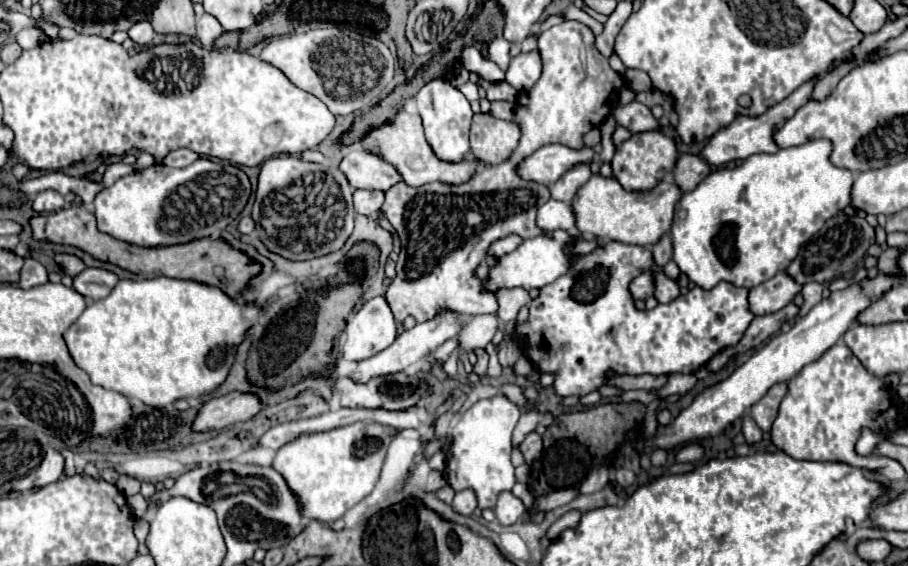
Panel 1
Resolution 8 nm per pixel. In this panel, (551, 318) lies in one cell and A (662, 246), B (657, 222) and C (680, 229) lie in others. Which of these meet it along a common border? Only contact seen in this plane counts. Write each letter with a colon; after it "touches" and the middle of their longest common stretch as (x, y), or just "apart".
A: touches (652, 255)
B: touches (627, 243)
C: touches (718, 283)

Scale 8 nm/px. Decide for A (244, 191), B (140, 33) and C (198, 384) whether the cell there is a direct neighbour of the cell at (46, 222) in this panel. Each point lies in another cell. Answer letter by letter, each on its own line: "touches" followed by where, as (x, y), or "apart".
A: touches (146, 246)
B: apart
C: touches (193, 281)

